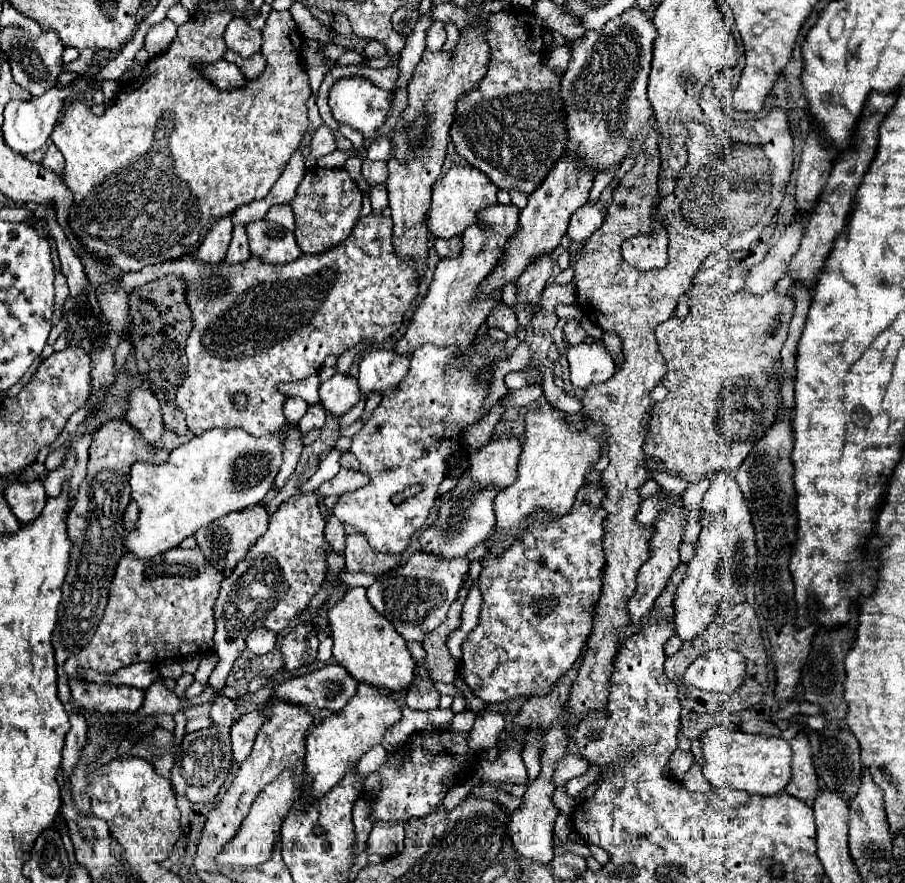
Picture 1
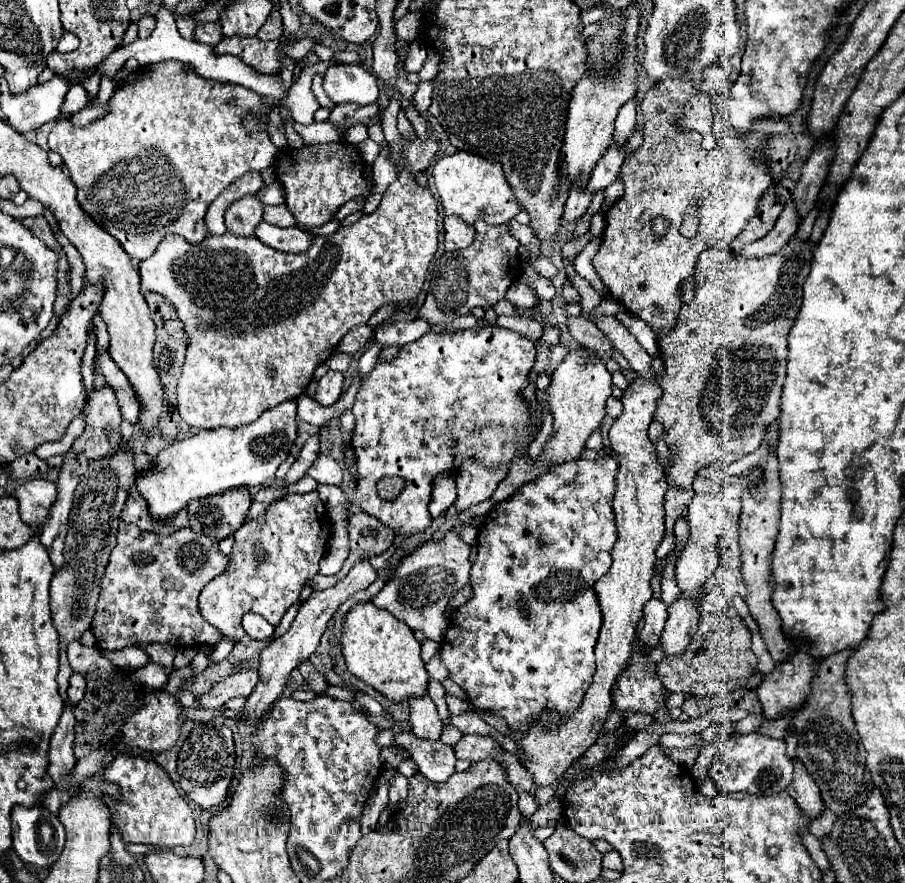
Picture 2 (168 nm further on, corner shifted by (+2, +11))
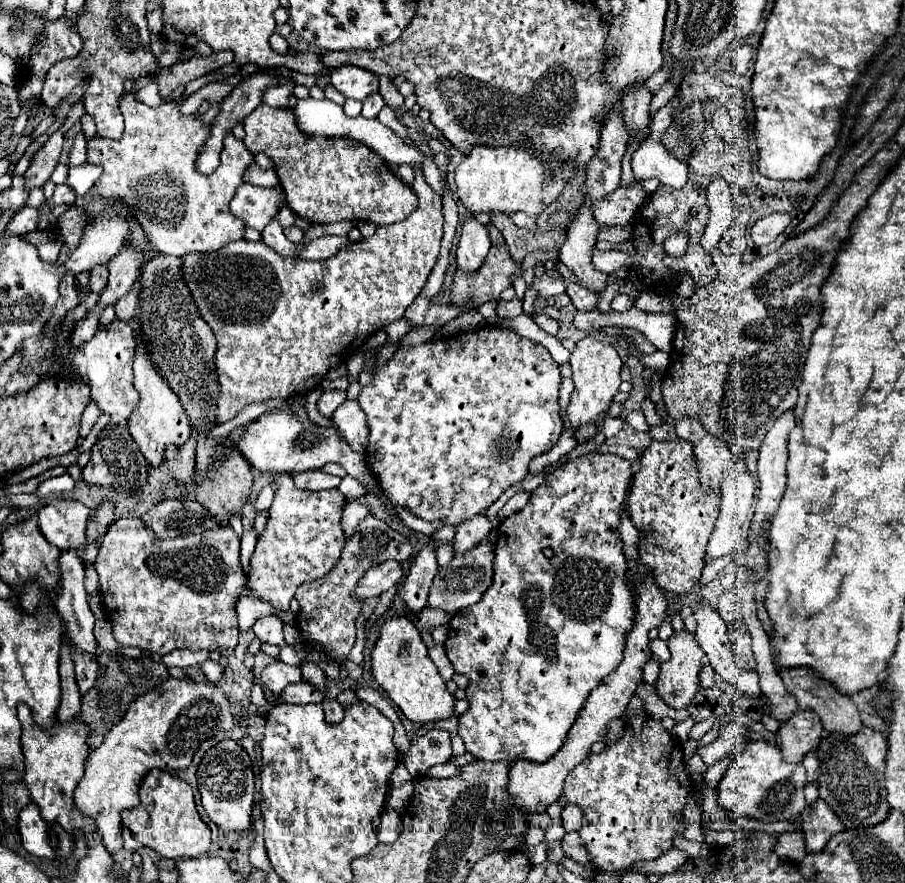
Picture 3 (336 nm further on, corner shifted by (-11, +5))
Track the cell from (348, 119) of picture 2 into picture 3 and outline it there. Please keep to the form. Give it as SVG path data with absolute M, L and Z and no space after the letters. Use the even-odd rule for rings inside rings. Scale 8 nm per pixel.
M371 94L371 96L363 102L363 112L361 112L361 114L363 114L365 118L375 118L383 106L385 106L385 102L383 102L381 94Z

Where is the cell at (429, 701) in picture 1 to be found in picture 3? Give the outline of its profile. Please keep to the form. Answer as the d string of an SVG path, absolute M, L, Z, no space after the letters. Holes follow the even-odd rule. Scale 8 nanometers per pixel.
M431 728L423 736L411 742L411 748L405 752L402 761L413 778L426 775L435 764L449 762L451 758L451 740L449 732Z

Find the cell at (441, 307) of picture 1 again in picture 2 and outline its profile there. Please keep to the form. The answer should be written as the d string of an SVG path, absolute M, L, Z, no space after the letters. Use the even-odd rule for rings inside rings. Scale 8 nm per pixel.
M477 220L474 228L474 242L468 248L458 252L444 252L436 260L426 302L418 310L418 318L426 320L430 326L446 328L454 318L470 314L476 306L484 310L496 306L518 278L520 262L516 260L520 242L514 236L510 236L508 224L491 226L483 220Z

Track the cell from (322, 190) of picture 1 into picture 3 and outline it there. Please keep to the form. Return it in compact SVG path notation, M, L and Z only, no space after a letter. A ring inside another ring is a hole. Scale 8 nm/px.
M261 104L243 120L243 128L247 150L251 154L263 152L275 162L285 202L303 220L313 224L361 220L385 226L405 220L417 208L413 188L397 178L379 154L359 140L303 134L297 128L291 108L269 108Z

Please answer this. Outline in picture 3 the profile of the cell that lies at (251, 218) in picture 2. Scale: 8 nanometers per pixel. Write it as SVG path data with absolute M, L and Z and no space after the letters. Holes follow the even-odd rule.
M243 184L231 200L231 212L237 218L245 220L247 226L261 232L277 212L277 202L281 198L283 198L281 192L275 188L259 188Z

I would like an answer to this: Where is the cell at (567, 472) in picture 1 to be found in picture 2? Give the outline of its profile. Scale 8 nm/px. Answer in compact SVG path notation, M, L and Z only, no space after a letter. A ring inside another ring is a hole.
M580 350L568 352L568 356L554 370L552 382L546 388L546 404L552 410L554 428L548 442L544 444L540 462L548 466L560 466L580 458L580 454L586 450L586 440L602 426L602 418L606 416L606 400L612 394L610 386L612 376L604 362L588 360Z

